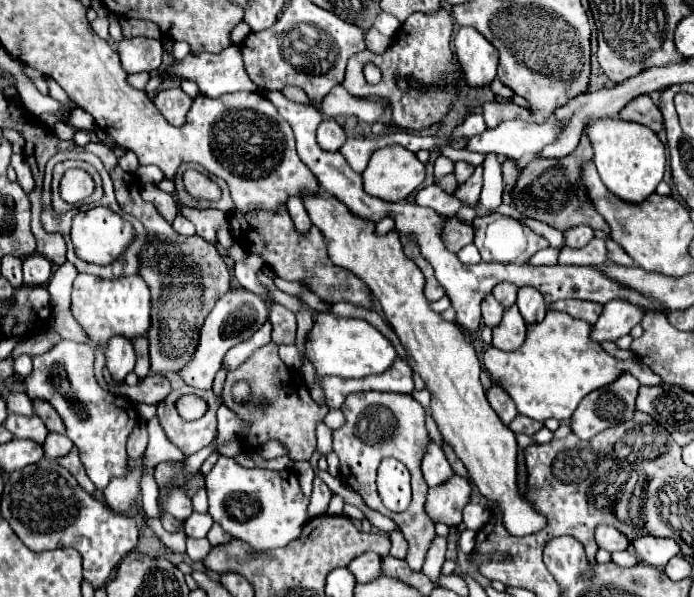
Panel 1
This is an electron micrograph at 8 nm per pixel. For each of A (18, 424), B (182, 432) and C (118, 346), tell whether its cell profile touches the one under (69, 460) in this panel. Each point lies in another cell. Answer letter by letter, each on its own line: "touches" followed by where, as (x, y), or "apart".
A: apart
B: apart
C: apart

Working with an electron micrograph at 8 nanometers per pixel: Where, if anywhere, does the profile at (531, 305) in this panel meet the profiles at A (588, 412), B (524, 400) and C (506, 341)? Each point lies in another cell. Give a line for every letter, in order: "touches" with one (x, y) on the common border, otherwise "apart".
A: apart
B: touches (540, 320)
C: touches (521, 314)

